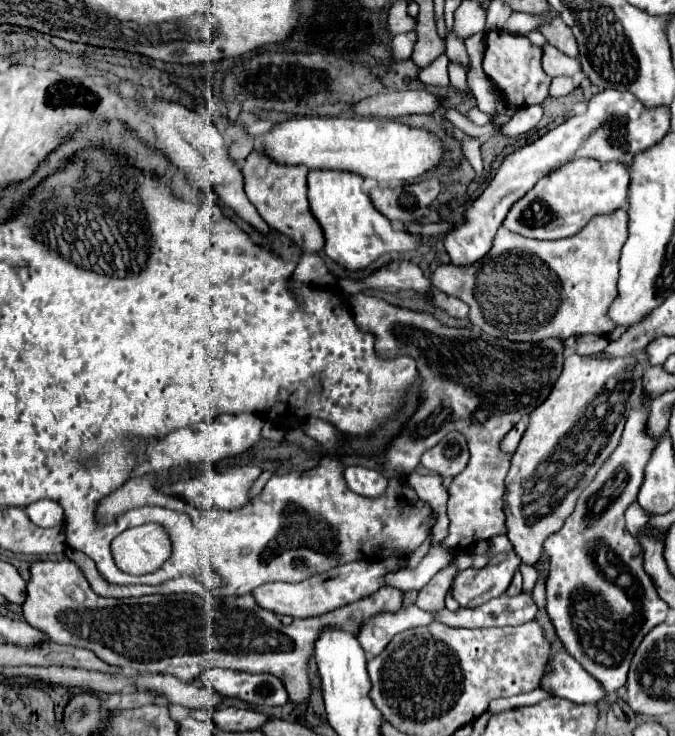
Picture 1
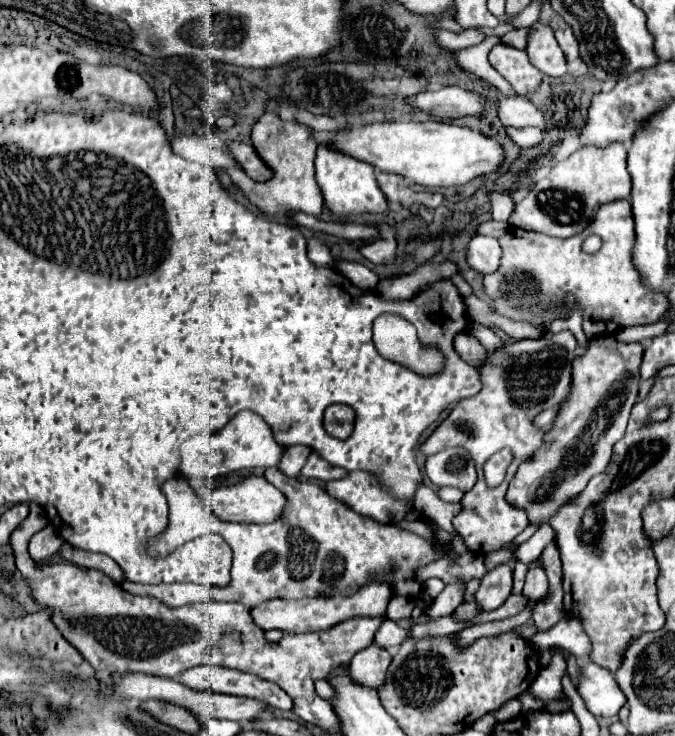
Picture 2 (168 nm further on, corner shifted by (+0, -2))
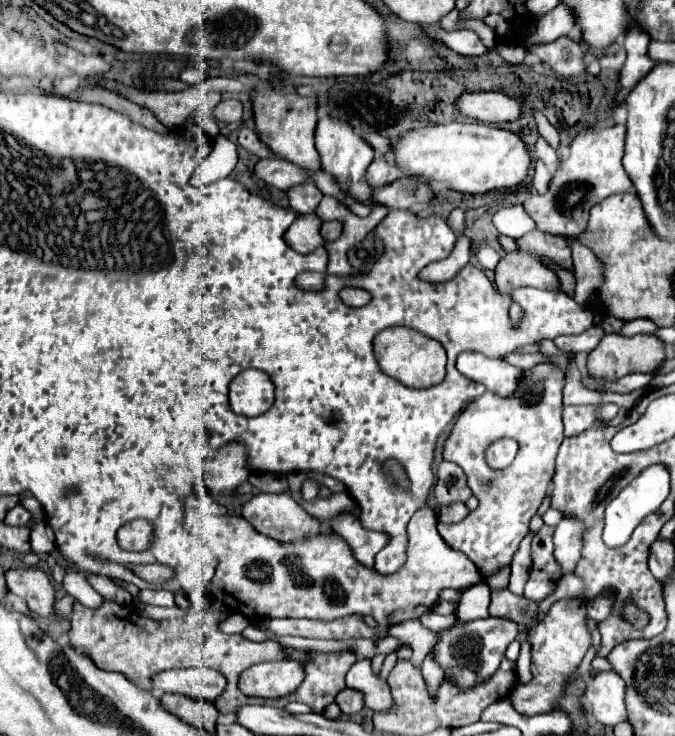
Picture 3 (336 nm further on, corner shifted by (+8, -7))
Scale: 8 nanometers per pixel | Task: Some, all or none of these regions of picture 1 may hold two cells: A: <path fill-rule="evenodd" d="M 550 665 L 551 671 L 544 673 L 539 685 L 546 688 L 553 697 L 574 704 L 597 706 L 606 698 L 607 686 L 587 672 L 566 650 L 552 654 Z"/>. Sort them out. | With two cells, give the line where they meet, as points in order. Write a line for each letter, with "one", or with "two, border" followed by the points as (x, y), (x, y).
A: one

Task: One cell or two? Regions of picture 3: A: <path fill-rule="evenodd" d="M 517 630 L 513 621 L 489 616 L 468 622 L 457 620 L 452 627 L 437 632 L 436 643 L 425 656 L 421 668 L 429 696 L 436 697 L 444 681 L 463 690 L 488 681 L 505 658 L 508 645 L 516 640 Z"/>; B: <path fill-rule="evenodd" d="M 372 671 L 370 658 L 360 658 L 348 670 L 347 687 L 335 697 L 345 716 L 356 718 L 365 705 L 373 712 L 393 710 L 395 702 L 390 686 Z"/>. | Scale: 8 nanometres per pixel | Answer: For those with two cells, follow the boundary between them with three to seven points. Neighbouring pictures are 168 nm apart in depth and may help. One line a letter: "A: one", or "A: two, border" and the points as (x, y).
A: two, border (428, 655), (443, 670), (445, 680)
B: two, border (347, 687), (350, 686), (359, 690), (363, 695), (365, 704)

